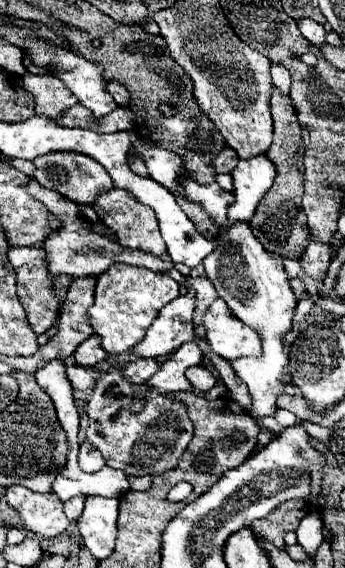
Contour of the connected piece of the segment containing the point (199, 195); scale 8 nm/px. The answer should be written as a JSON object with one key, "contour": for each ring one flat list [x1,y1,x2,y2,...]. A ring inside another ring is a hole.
{"contour":[[188,179,186,185,182,185,180,193,192,203,200,203,222,231,218,249,204,259,206,277,212,281,220,299,226,301,232,313,260,335,262,343,260,357,240,357,228,361,228,365,248,385,252,395,252,411,256,415,272,415,276,411,276,399,284,393,284,385,292,381,288,369,290,349,284,347,284,337,292,331,292,317,298,299,292,293,290,275,278,259,270,257,264,251,264,247,252,235,248,223,234,223,232,227,226,227,226,207,232,201,232,193,226,193,216,181,210,185,198,185],[226,241,229,241,227,243,230,247,224,247]]}

